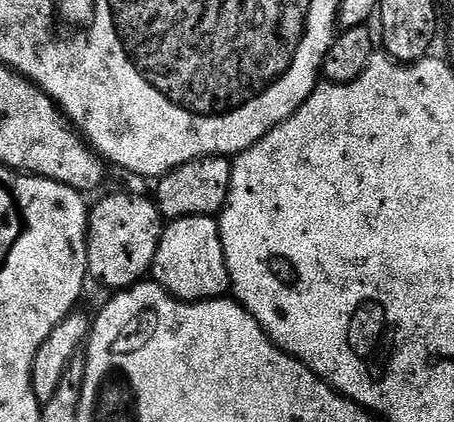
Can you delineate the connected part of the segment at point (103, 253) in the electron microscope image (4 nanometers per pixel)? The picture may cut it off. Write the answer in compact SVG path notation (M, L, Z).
M109 194L102 202L92 203L89 211L89 278L110 286L110 291L136 286L152 271L155 252L163 229L163 219L152 197L140 198L137 194Z

